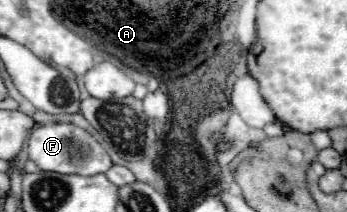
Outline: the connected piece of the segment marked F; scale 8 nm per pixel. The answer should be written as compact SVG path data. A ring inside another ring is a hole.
M41 124L35 126L27 140L27 156L47 172L59 172L59 174L81 174L81 176L93 176L99 172L107 172L113 164L105 148L83 128L77 128L73 124Z

